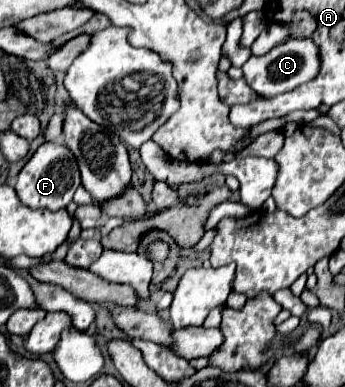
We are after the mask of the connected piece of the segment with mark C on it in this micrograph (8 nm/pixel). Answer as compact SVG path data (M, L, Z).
M305 37L305 39L289 39L289 41L281 43L281 45L275 45L265 55L249 57L247 63L243 65L243 77L249 83L249 87L253 91L257 91L259 95L275 97L275 95L285 93L285 91L263 91L263 89L287 89L287 91L293 91L301 83L307 83L307 81L315 79L319 75L319 69L321 69L319 47L315 45L315 41L311 37Z

